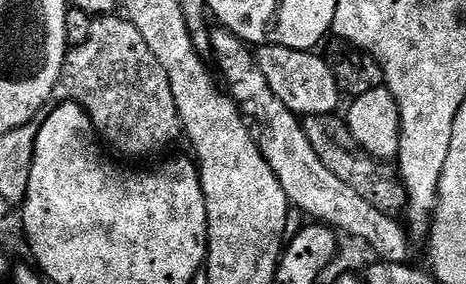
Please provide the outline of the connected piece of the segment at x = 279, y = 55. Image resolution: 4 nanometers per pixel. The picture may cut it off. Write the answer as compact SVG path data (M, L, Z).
M259 46L256 47L255 57L259 72L263 72L263 76L267 76L267 84L271 84L271 92L275 92L275 96L279 96L279 100L283 100L293 114L319 116L340 111L343 101L341 89L320 53L286 46Z

